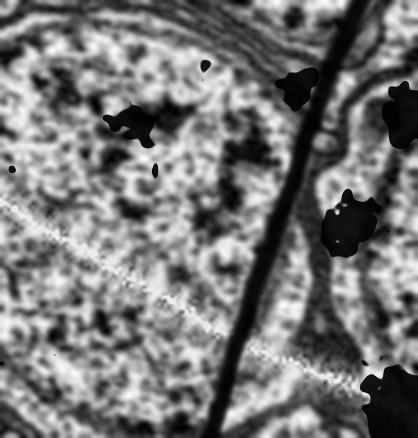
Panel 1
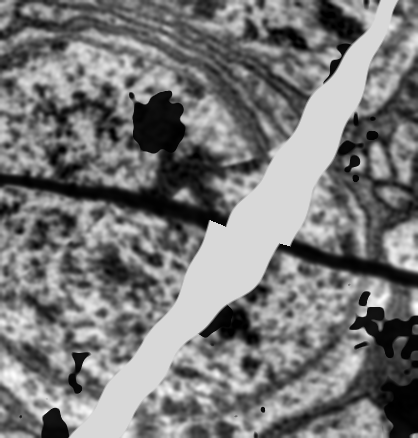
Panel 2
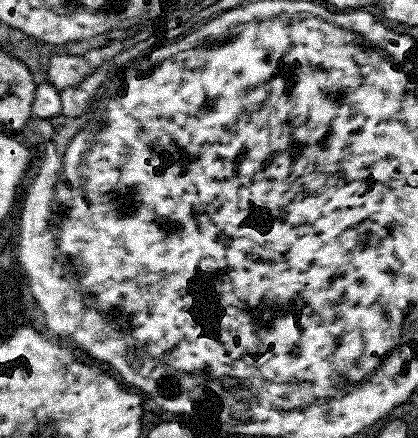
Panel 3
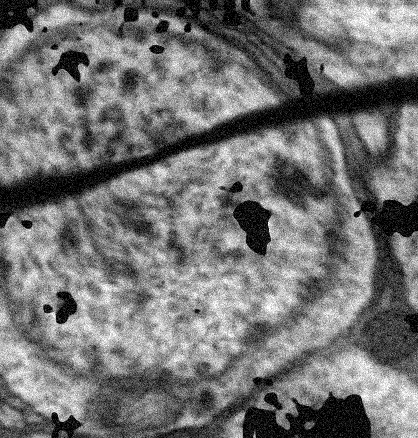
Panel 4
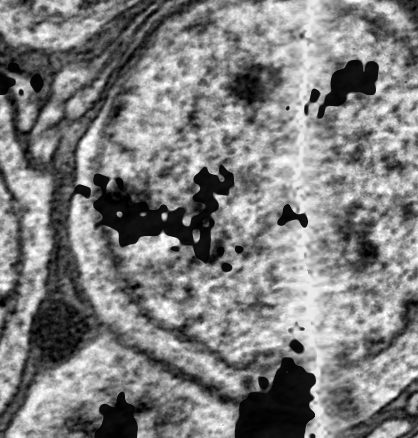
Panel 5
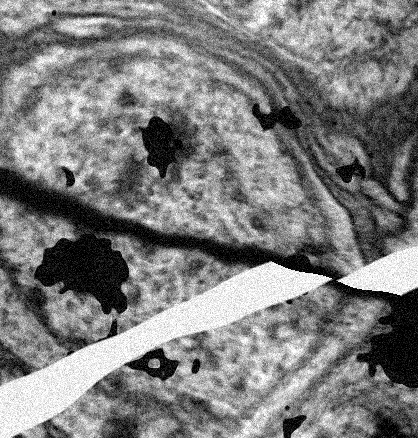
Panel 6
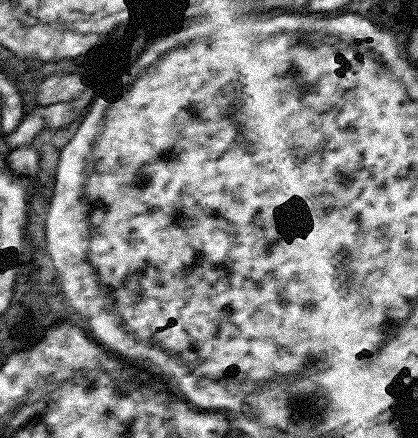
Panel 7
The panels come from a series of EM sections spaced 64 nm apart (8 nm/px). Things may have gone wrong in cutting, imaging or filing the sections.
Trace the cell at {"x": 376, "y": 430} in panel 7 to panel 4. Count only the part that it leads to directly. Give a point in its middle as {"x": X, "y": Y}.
{"x": 14, "y": 420}

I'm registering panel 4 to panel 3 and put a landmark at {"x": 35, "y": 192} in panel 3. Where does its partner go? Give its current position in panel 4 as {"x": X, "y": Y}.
{"x": 363, "y": 224}

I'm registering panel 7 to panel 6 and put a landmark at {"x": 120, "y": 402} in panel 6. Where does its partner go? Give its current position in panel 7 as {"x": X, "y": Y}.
{"x": 309, "y": 380}

